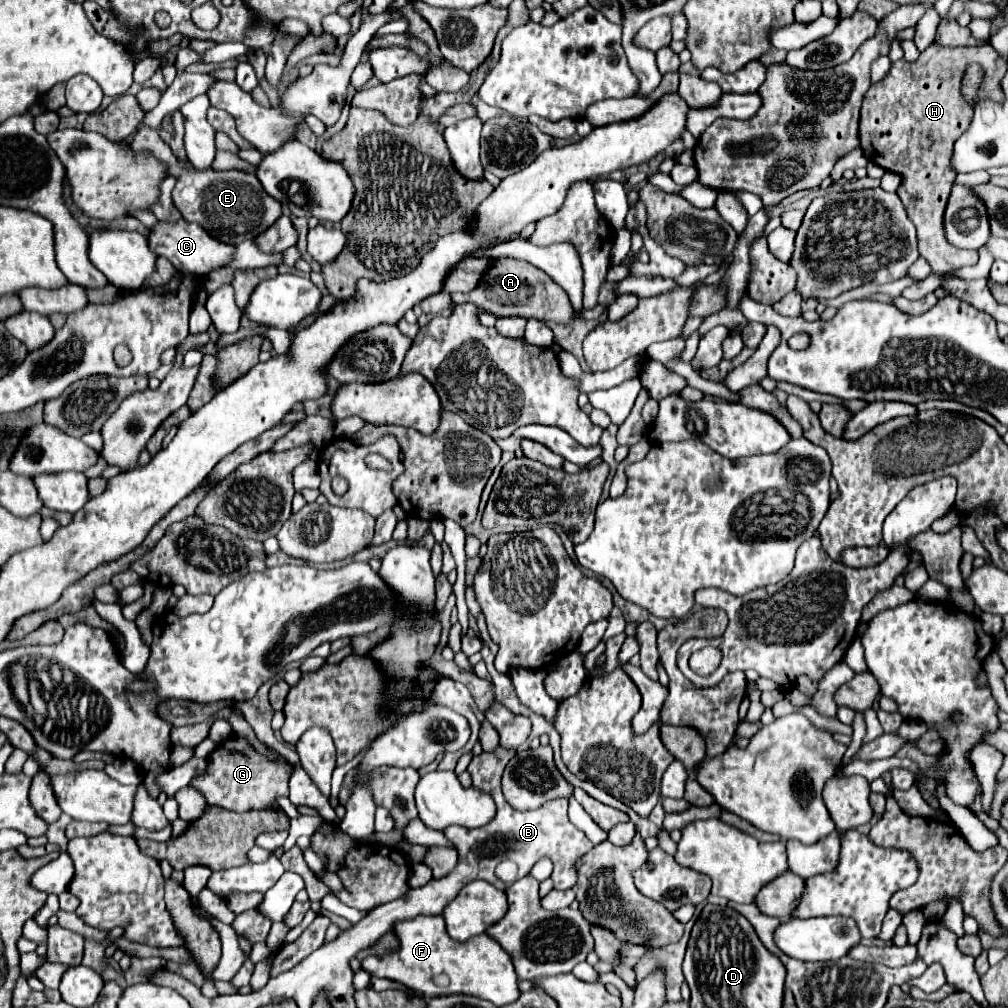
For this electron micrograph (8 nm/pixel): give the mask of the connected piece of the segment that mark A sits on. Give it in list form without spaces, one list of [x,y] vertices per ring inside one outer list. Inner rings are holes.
[[[495,258],[485,270],[483,278],[475,286],[475,290],[467,294],[453,294],[453,302],[471,302],[477,308],[483,308],[495,316],[521,316],[521,318],[537,318],[537,320],[553,320],[553,322],[569,322],[571,318],[596,320],[605,311],[606,306],[598,304],[590,310],[582,310],[579,314],[573,312],[567,292],[549,280],[545,272],[535,268],[529,262],[515,258]]]

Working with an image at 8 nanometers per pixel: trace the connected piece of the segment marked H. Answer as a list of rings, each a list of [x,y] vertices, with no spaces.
[[[933,42],[915,62],[893,62],[887,76],[869,88],[861,108],[861,150],[869,162],[875,162],[887,172],[901,176],[897,196],[917,226],[919,254],[937,274],[977,264],[977,252],[953,248],[947,242],[943,228],[945,206],[957,176],[957,172],[951,168],[953,144],[969,128],[969,120],[973,118],[971,106],[965,104],[959,94],[965,64],[973,62],[981,64],[985,70],[985,84],[981,94],[1001,100],[999,80],[1007,70],[1007,62],[997,54],[995,48],[949,48]]]

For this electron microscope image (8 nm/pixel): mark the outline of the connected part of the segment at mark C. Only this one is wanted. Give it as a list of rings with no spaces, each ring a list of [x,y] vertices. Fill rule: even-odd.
[[[187,220],[157,222],[149,230],[147,240],[149,240],[149,248],[153,248],[153,252],[157,256],[165,256],[179,272],[191,272],[197,276],[203,276],[203,274],[209,274],[213,270],[223,268],[233,256],[233,246],[221,244],[219,240],[213,240],[199,224],[193,224]]]

